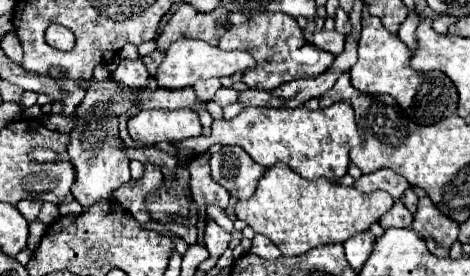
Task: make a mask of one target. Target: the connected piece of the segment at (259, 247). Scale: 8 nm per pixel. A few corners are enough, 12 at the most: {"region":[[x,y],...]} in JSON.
{"region":[[256,234],[252,238],[252,248],[256,256],[274,260],[280,258],[276,244]]}

